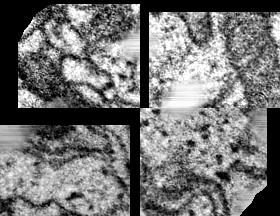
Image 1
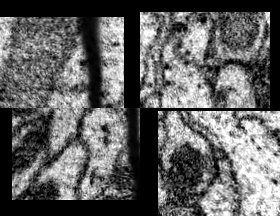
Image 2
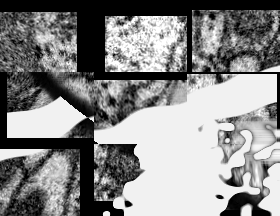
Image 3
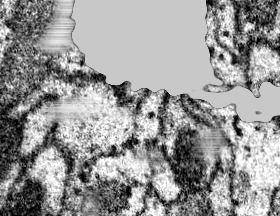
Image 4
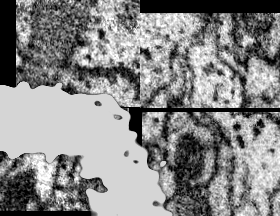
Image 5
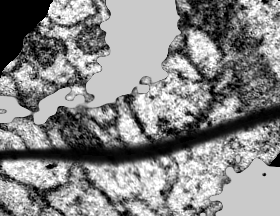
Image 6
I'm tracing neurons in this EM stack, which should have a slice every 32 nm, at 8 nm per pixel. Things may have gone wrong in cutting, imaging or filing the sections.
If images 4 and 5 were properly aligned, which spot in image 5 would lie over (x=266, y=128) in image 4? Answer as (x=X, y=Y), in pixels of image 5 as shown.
(x=265, y=134)

